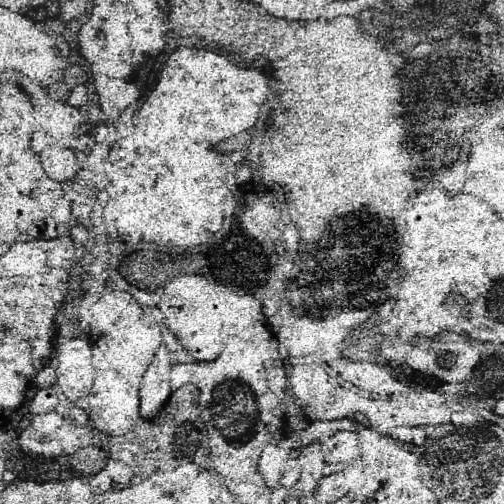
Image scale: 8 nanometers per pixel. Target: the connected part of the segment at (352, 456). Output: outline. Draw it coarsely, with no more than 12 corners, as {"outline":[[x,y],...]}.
{"outline":[[352,432],[322,442],[322,474],[328,464],[352,464],[358,444]]}

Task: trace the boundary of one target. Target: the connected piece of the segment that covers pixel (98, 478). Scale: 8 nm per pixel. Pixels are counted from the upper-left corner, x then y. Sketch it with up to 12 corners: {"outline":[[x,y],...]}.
{"outline":[[106,474],[90,478],[94,496],[104,496],[114,490],[114,482]]}

